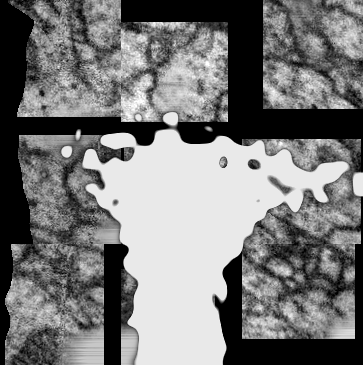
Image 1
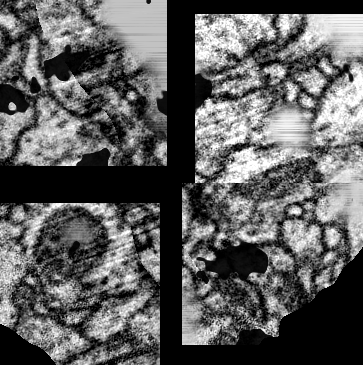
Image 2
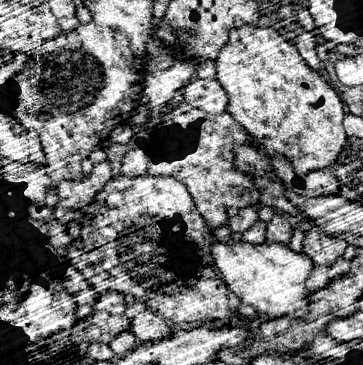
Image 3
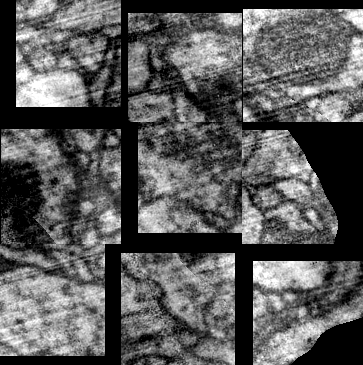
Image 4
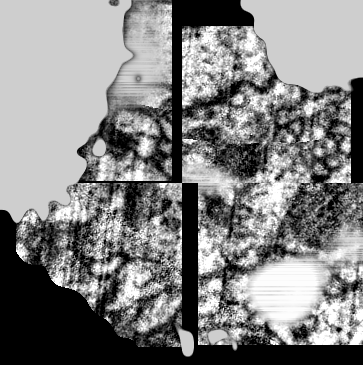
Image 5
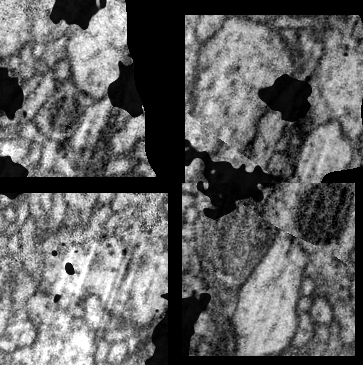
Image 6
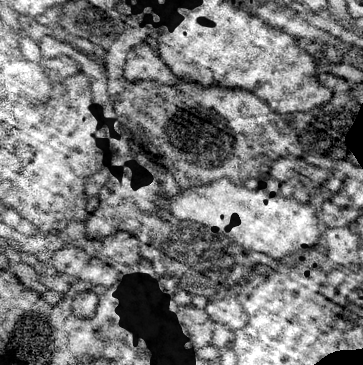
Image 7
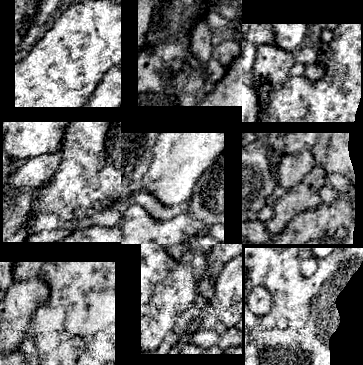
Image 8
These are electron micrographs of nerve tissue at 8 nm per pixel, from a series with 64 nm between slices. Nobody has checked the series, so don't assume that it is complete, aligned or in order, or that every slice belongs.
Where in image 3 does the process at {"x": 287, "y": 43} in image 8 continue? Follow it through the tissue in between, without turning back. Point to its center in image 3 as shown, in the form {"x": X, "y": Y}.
{"x": 341, "y": 330}

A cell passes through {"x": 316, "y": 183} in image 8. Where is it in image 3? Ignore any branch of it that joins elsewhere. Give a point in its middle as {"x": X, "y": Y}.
{"x": 125, "y": 343}

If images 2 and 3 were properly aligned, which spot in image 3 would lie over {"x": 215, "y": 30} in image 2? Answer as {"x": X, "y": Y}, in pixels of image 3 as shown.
{"x": 281, "y": 122}

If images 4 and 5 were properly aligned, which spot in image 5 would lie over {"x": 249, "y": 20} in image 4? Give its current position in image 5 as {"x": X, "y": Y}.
{"x": 277, "y": 208}

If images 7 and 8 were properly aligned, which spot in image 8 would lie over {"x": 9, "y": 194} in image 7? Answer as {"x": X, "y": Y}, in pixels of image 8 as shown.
{"x": 152, "y": 328}

